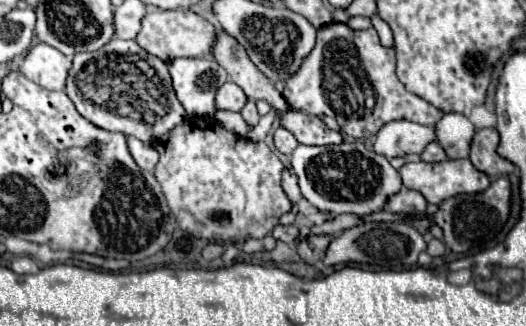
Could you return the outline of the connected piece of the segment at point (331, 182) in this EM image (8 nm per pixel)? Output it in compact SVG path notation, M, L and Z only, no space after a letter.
M360 141L350 145L298 145L292 153L292 171L300 179L300 189L306 201L310 201L320 211L328 211L334 215L354 213L366 215L380 211L386 199L400 191L402 181L400 173L388 163L386 157L374 153Z

